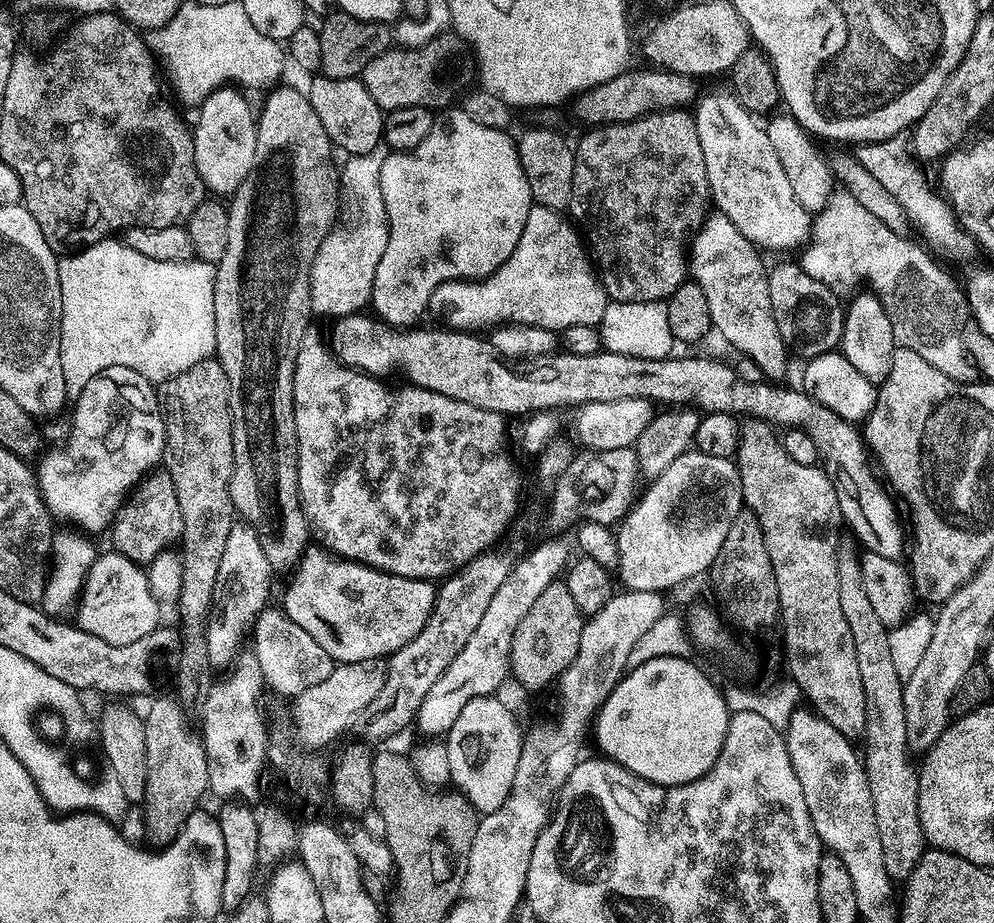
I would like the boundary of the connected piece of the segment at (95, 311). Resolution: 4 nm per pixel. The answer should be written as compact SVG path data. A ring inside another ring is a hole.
M105 238L98 244L90 244L71 254L65 255L58 266L58 282L60 283L60 357L62 358L62 378L66 378L66 394L75 398L82 394L86 382L96 376L103 368L110 366L126 366L142 378L151 380L153 385L163 385L164 381L182 374L182 370L190 370L198 362L209 359L216 351L216 331L214 330L214 282L216 281L216 265L204 260L183 260L182 262L158 262L158 258L146 258L146 254L138 254L130 246L119 239Z

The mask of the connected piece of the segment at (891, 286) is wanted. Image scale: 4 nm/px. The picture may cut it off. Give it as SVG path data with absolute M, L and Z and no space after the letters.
M847 190L833 191L827 208L815 213L810 239L803 249L800 267L822 286L841 298L855 284L865 280L871 295L877 296L890 318L890 330L897 345L914 350L930 366L942 370L959 384L975 384L976 365L964 351L964 327L970 319L968 300L961 281L956 281L934 259L928 248L915 239L899 237L852 197Z

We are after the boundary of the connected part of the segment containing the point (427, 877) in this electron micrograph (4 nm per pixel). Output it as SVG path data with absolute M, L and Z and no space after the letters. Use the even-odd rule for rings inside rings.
M377 751L372 758L372 773L374 774L374 798L372 799L372 808L378 814L382 814L382 819L386 821L386 843L390 852L393 854L395 864L395 873L399 876L398 880L406 880L408 886L422 886L422 888L456 888L458 882L464 882L466 870L468 869L468 859L470 858L470 846L474 842L474 834L478 823L478 813L476 807L461 796L456 790L429 790L420 783L419 778L415 776L412 764L407 755L399 756L396 752Z

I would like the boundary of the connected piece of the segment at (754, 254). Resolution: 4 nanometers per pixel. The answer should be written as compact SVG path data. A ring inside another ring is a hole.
M712 214L690 240L690 276L706 294L713 329L736 349L750 356L767 381L780 382L788 372L788 354L770 303L768 268L759 247L750 243L730 218Z

